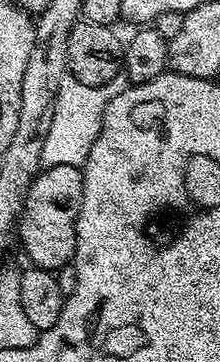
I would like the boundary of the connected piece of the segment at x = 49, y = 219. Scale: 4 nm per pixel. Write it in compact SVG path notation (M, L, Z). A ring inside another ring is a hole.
M55 165L45 167L38 171L31 189L27 189L25 204L21 210L19 220L19 247L25 250L28 262L35 267L42 267L45 271L56 273L63 265L73 261L75 253L75 237L77 236L77 218L81 208L81 198L83 197L83 181L85 180L81 167L71 165Z

